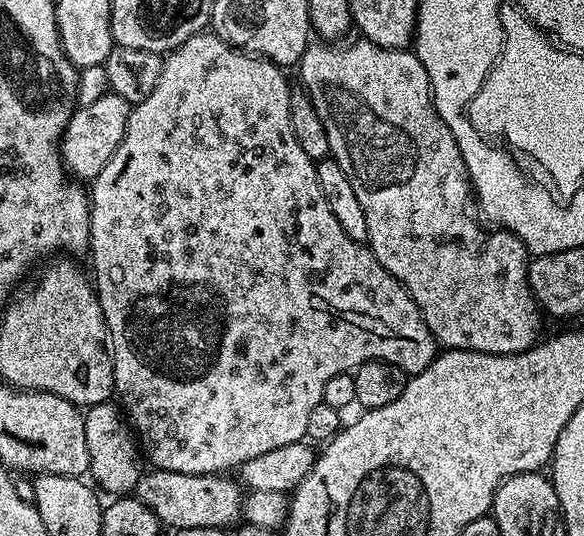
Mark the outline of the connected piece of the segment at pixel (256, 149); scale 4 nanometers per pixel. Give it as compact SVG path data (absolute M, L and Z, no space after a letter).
M203 31L197 33L194 37L189 37L183 45L177 45L165 54L162 62L162 74L159 75L159 79L157 79L150 93L143 96L131 108L124 137L120 139L120 147L116 147L112 159L108 159L108 163L104 163L100 175L94 177L88 189L90 198L90 248L88 258L90 257L91 265L89 265L89 268L92 270L94 291L98 294L98 302L106 320L108 348L114 358L114 393L116 397L119 397L117 400L136 434L136 440L145 460L156 469L180 471L181 473L216 473L219 475L225 474L227 471L237 470L244 463L248 463L248 459L256 459L256 455L264 455L268 451L276 451L276 447L288 447L288 443L303 440L308 431L310 413L315 407L322 404L324 387L327 385L328 379L332 379L332 375L351 372L369 361L387 361L403 369L407 375L413 375L428 368L440 352L440 346L434 340L434 336L430 334L430 329L424 323L416 303L410 298L410 292L378 262L376 255L370 250L369 244L349 237L344 231L344 227L340 227L336 215L332 215L332 211L328 207L328 199L324 199L324 191L320 191L317 164L304 153L303 148L297 143L295 135L292 135L292 119L290 118L292 85L291 82L286 82L286 77L282 73L285 72L273 61L267 61L264 57L255 57L252 53L244 53L241 49L235 49L233 45L214 36L213 32Z

